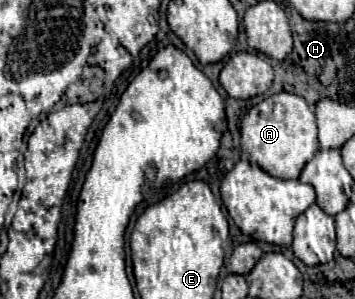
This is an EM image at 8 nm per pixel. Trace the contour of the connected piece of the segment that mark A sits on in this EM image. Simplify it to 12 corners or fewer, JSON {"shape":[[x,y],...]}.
{"shape":[[294,93],[252,107],[240,125],[250,161],[298,179],[320,149],[316,117]]}

